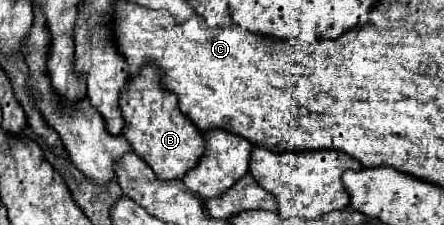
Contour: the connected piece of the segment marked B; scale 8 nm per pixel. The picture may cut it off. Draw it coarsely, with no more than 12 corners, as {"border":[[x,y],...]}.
{"border":[[145,66],[125,84],[123,136],[157,178],[181,180],[203,134]]}

